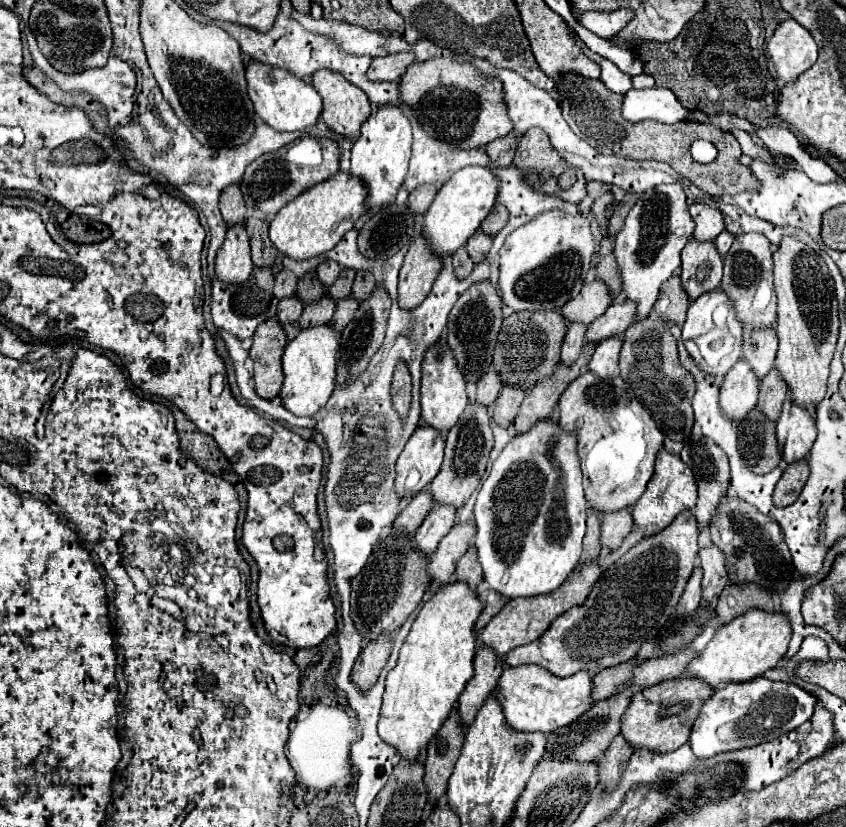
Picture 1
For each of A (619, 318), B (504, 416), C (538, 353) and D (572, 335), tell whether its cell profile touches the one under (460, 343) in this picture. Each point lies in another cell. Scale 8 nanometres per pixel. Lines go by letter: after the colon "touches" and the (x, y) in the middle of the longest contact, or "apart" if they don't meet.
A: apart
B: apart
C: touches (496, 340)
D: apart

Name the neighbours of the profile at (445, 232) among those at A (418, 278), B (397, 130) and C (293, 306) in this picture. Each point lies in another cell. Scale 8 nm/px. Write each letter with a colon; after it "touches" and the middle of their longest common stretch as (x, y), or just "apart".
A: touches (429, 246)
B: apart
C: apart

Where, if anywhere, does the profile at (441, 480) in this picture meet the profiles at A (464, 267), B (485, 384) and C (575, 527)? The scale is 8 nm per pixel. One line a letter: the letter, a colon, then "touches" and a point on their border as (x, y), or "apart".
A: apart
B: touches (482, 404)
C: touches (485, 476)

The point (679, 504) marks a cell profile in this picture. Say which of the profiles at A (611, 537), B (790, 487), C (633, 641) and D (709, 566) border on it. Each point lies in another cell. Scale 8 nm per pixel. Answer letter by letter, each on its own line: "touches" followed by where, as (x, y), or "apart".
A: touches (632, 517)
B: apart
C: touches (669, 524)
D: apart

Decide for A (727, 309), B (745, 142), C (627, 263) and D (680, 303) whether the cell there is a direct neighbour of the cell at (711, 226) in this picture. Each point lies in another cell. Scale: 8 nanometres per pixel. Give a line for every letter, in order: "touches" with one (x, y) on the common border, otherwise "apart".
A: apart
B: apart
C: touches (693, 220)
D: apart

